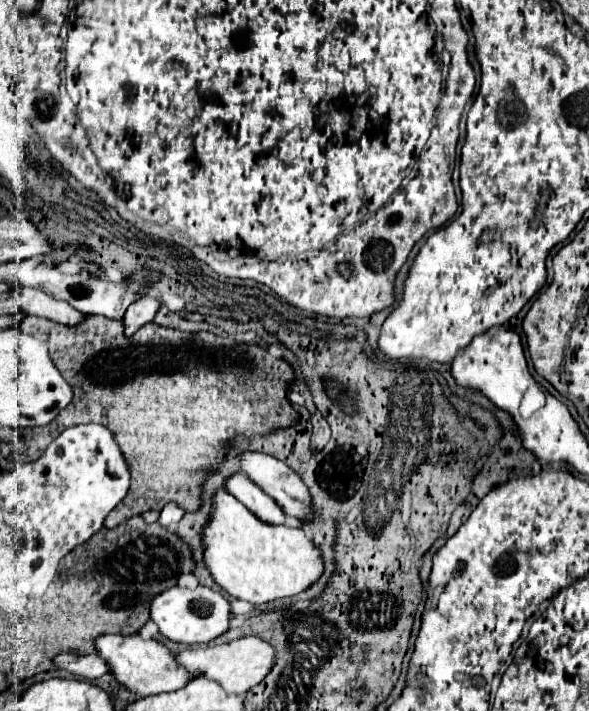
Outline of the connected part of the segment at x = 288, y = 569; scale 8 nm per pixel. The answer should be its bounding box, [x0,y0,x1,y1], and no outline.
[199,488,323,604]

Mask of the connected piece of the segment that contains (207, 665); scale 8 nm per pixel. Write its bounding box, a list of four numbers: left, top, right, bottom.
[175,636,275,694]

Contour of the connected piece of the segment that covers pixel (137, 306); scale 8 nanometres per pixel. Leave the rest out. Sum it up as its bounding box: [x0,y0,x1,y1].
[123,296,159,336]

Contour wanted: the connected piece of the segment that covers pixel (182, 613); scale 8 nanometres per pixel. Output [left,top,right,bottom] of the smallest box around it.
[149,586,229,644]

